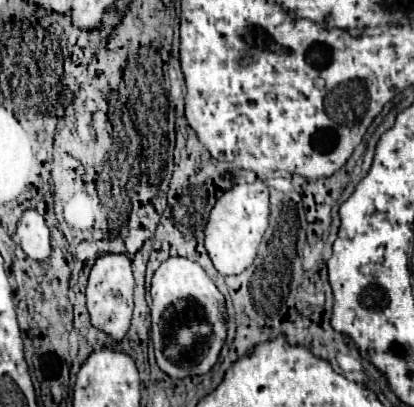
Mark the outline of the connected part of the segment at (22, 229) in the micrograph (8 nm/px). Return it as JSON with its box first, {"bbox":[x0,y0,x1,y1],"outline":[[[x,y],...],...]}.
{"bbox":[18,210,50,262],"outline":[[[26,210],[18,224],[18,240],[28,258],[46,262],[50,258],[50,232],[44,218],[36,210]]]}

